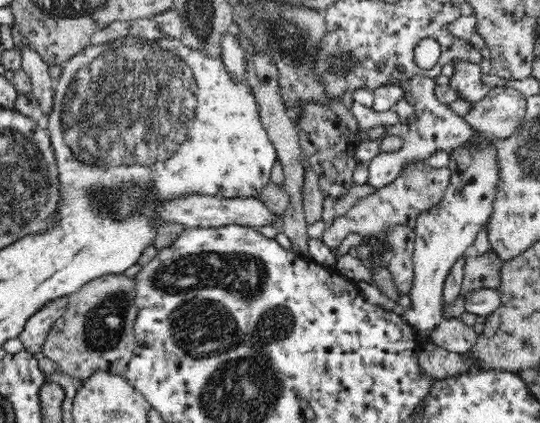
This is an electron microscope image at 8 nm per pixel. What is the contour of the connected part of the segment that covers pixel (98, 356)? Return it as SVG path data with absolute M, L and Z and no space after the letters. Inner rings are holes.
M125 273L107 274L87 282L67 298L66 310L51 326L41 352L54 360L59 372L81 381L96 370L123 375L137 345L134 323L138 306L135 305L135 294L136 281Z

